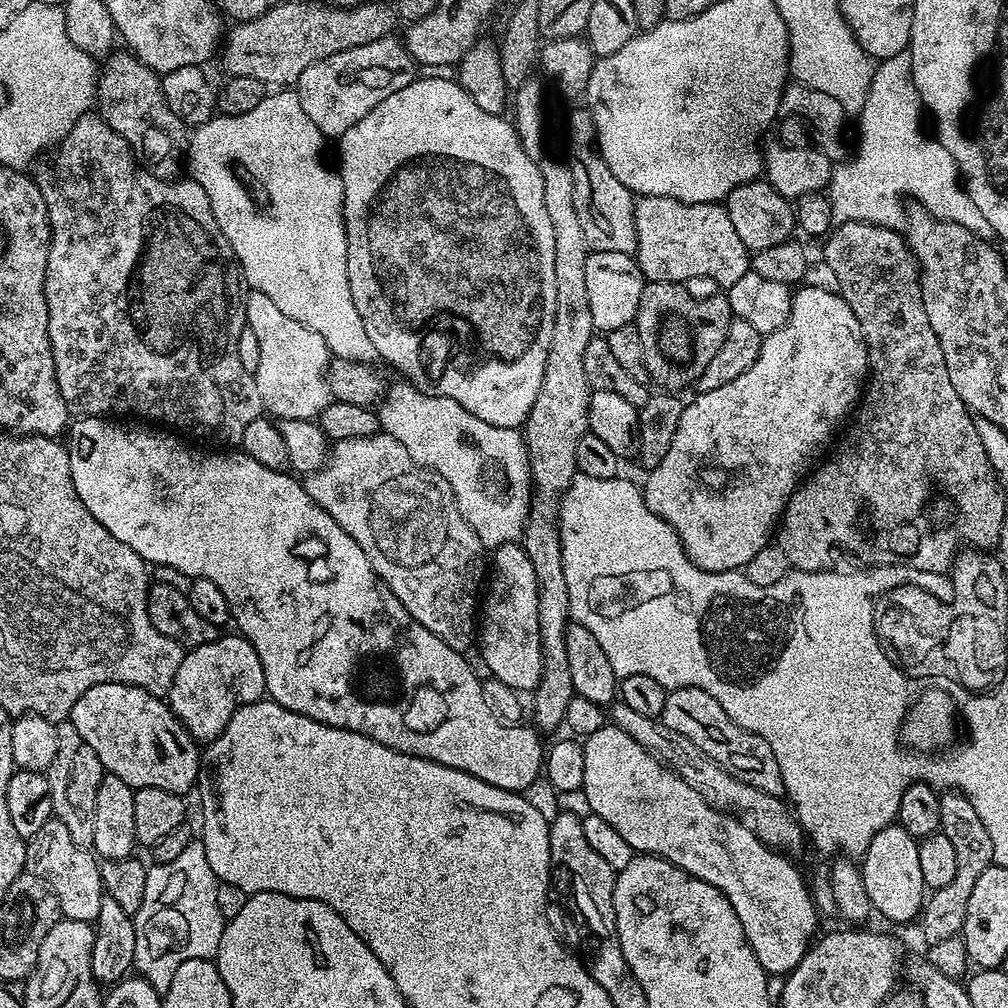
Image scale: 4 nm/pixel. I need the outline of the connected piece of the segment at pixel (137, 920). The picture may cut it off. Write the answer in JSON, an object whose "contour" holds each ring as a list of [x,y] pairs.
{"contour":[[[193,842],[174,858],[169,864],[153,863],[146,874],[146,894],[142,894],[142,906],[132,916],[134,922],[134,965],[135,971],[143,979],[154,986],[154,990],[164,993],[170,990],[170,978],[174,978],[174,970],[182,966],[182,962],[190,962],[190,958],[211,960],[218,950],[218,942],[222,942],[222,930],[225,918],[218,910],[218,881],[214,870],[210,870],[210,862],[206,862],[206,850],[203,843]]]}

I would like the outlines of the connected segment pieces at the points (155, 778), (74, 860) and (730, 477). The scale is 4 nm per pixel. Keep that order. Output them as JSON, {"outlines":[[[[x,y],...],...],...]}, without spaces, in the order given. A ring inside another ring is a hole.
{"outlines":[[[[129,684],[90,686],[74,702],[70,719],[86,746],[98,754],[105,773],[122,778],[132,789],[157,788],[184,796],[197,787],[201,749],[161,697]]],[[[50,819],[38,834],[27,841],[26,852],[30,857],[30,871],[42,877],[44,883],[58,898],[61,917],[65,920],[77,920],[92,924],[98,918],[98,909],[106,895],[104,883],[100,877],[100,864],[91,851],[74,843],[70,830],[58,819]],[[33,860],[33,864],[32,864]]],[[[800,286],[792,292],[792,309],[788,315],[788,320],[778,330],[767,333],[760,341],[760,356],[748,370],[742,374],[738,374],[738,378],[734,378],[730,382],[726,382],[726,386],[718,386],[718,390],[710,390],[709,392],[701,392],[693,395],[693,400],[690,399],[685,403],[682,410],[682,422],[678,422],[678,431],[674,433],[674,442],[670,442],[670,451],[667,452],[666,458],[662,458],[662,462],[658,462],[658,466],[651,469],[647,473],[648,481],[643,481],[642,491],[644,494],[644,501],[646,506],[654,514],[658,514],[658,518],[665,520],[670,527],[678,534],[680,545],[684,547],[684,552],[690,558],[690,562],[694,562],[694,566],[698,566],[703,572],[736,572],[742,570],[750,562],[750,558],[754,558],[754,554],[758,554],[758,550],[769,547],[771,538],[774,536],[774,529],[777,527],[778,521],[783,517],[784,508],[788,504],[788,500],[792,497],[792,493],[796,491],[798,485],[809,475],[810,469],[813,467],[814,461],[817,459],[816,448],[820,448],[832,436],[832,431],[836,428],[836,423],[847,417],[853,411],[854,405],[857,403],[858,397],[862,392],[862,385],[865,383],[866,377],[869,375],[868,371],[868,351],[866,350],[866,342],[862,334],[862,326],[858,326],[858,318],[854,318],[854,310],[850,310],[850,306],[841,298],[839,291],[828,288],[804,288]]]]}

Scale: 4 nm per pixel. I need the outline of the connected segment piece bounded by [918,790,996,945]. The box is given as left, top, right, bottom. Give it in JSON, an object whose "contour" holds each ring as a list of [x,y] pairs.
{"contour":[[[955,790],[945,791],[940,797],[940,809],[942,810],[940,831],[946,834],[946,838],[950,838],[954,846],[954,854],[958,859],[954,879],[947,886],[935,889],[925,899],[924,907],[918,917],[920,932],[928,939],[929,945],[963,933],[970,893],[974,891],[978,878],[982,878],[982,874],[986,874],[986,870],[993,867],[992,859],[996,853],[990,830],[982,826],[982,818],[978,818],[978,810],[974,810],[970,798],[966,798],[961,792]]]}

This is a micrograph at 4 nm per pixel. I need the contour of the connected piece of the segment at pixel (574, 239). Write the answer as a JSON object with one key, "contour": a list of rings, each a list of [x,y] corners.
{"contour":[[[530,78],[515,89],[514,127],[522,150],[536,163],[542,174],[542,199],[546,206],[546,214],[550,217],[550,227],[554,229],[554,334],[550,334],[550,350],[546,354],[546,366],[542,374],[542,387],[538,390],[538,398],[534,398],[534,406],[530,410],[528,420],[522,425],[524,445],[528,451],[528,465],[532,475],[530,507],[524,521],[522,543],[530,562],[534,565],[534,578],[538,578],[538,634],[542,646],[542,670],[540,681],[536,683],[530,699],[530,720],[541,733],[552,732],[565,723],[568,707],[574,699],[570,682],[570,661],[566,658],[566,630],[570,623],[568,607],[570,606],[570,590],[566,587],[566,570],[562,566],[562,542],[560,541],[560,499],[570,482],[578,474],[574,453],[578,451],[578,438],[588,431],[588,407],[593,391],[586,382],[586,370],[582,367],[582,357],[586,354],[586,345],[594,334],[590,322],[590,302],[586,295],[586,258],[589,254],[586,234],[582,234],[582,222],[578,219],[578,210],[574,210],[574,174],[567,163],[556,156],[548,156],[548,148],[544,145],[544,88],[539,79]]]}

